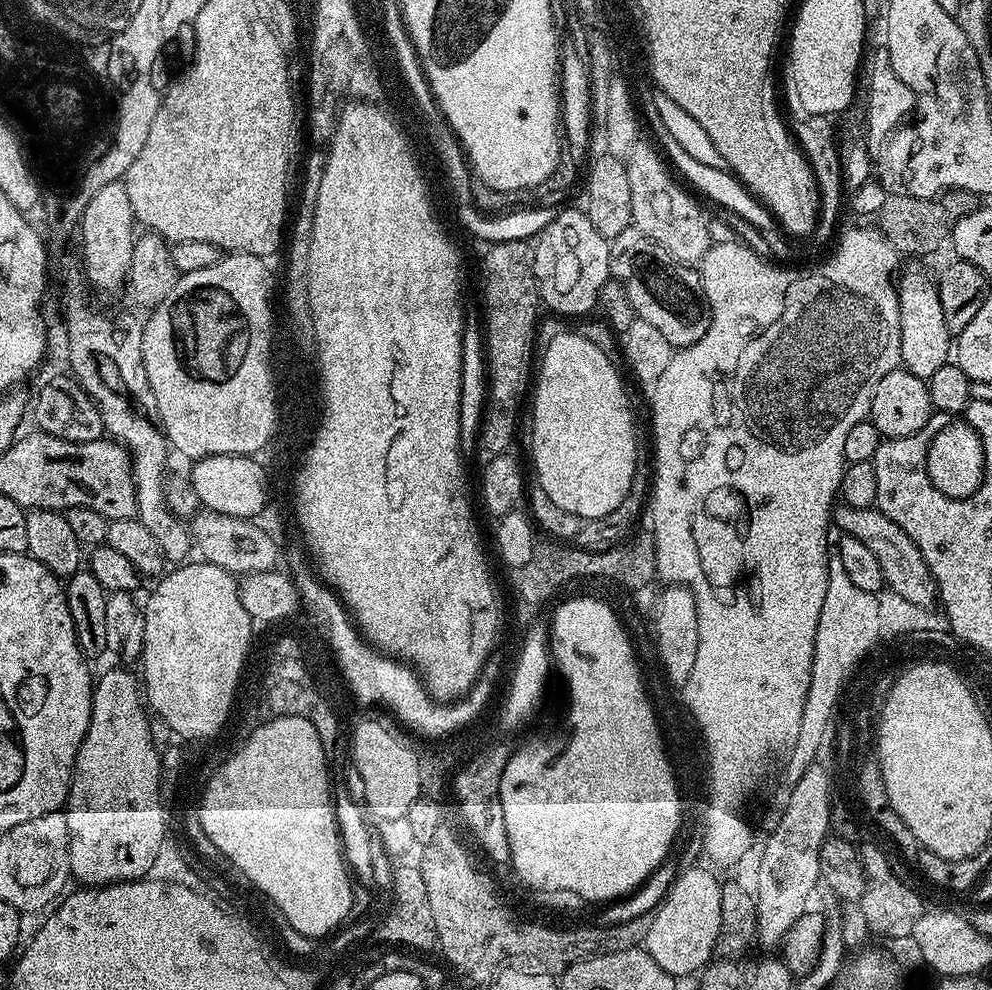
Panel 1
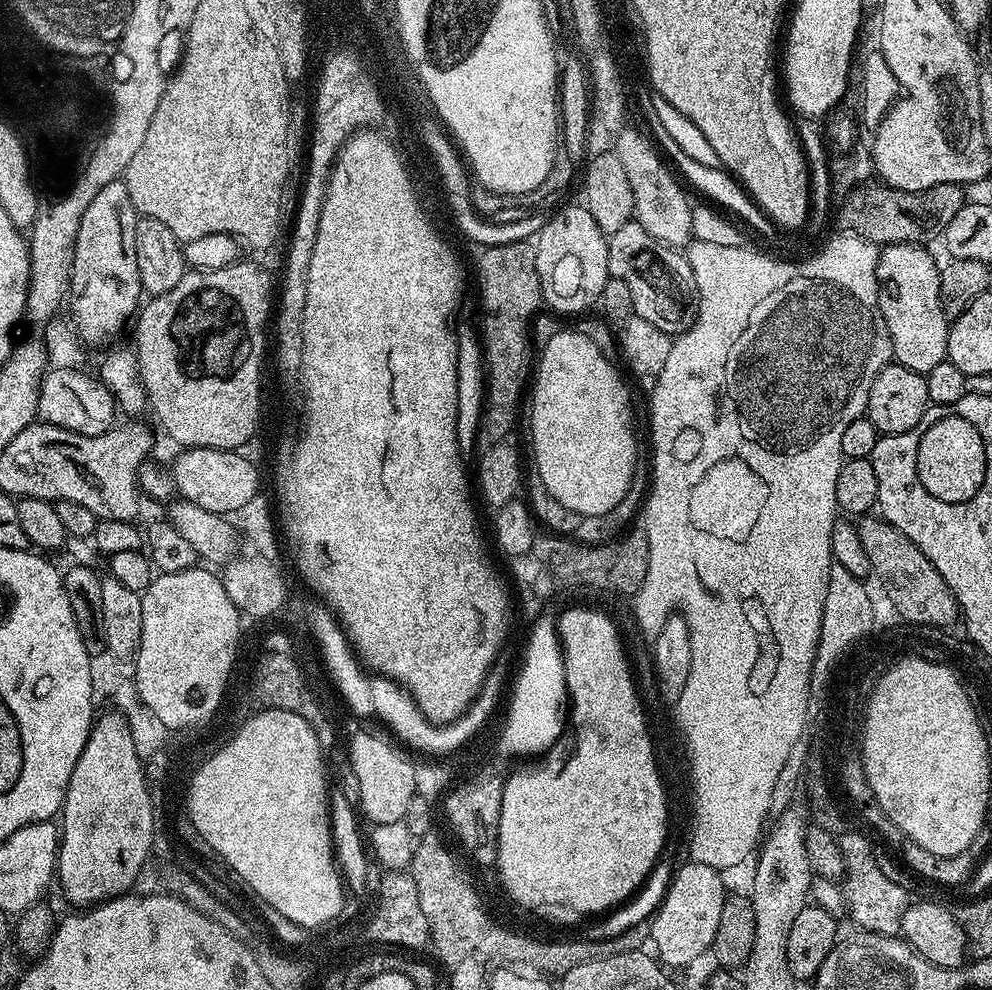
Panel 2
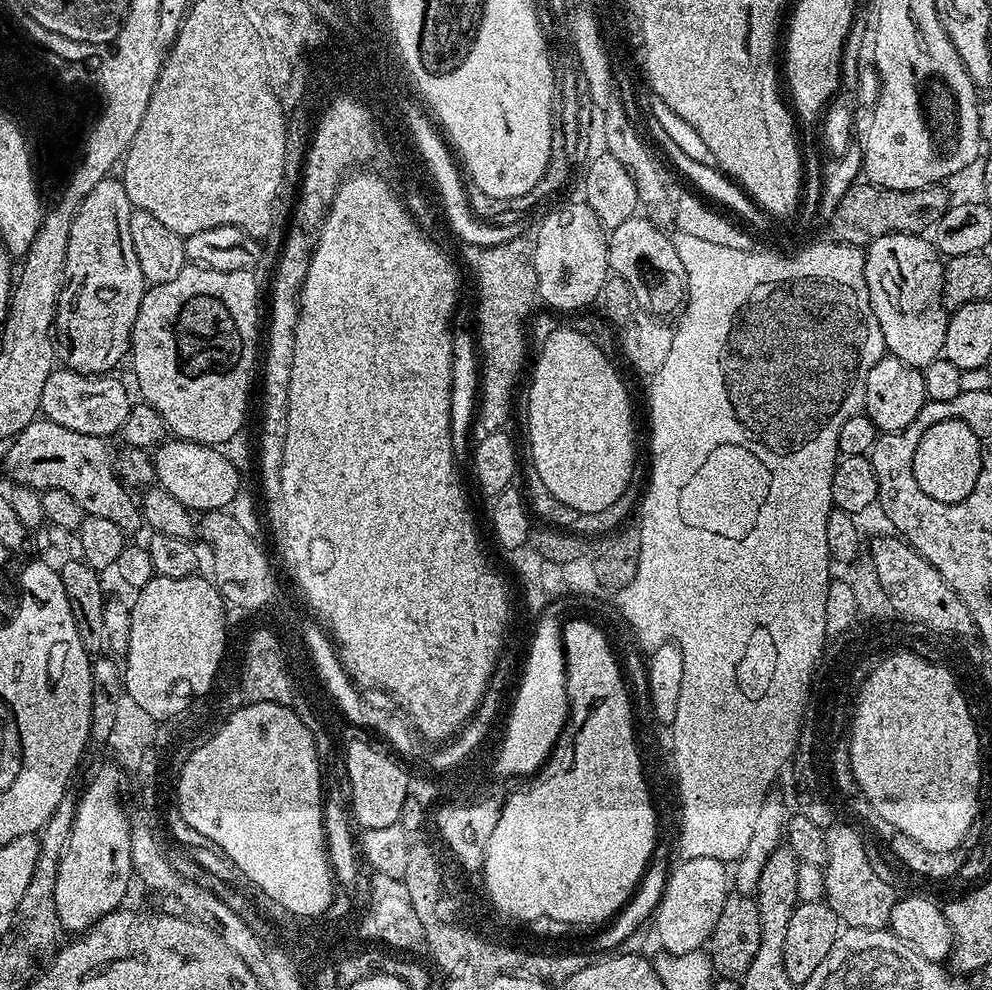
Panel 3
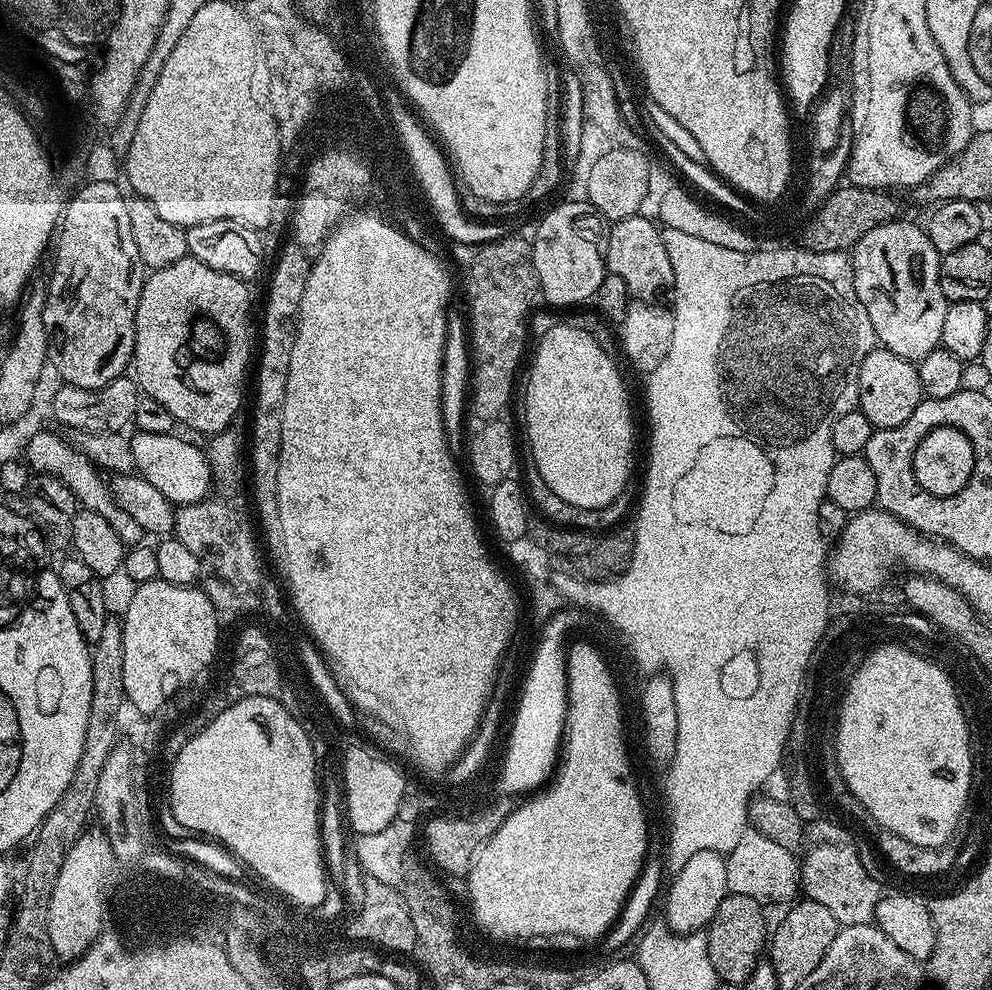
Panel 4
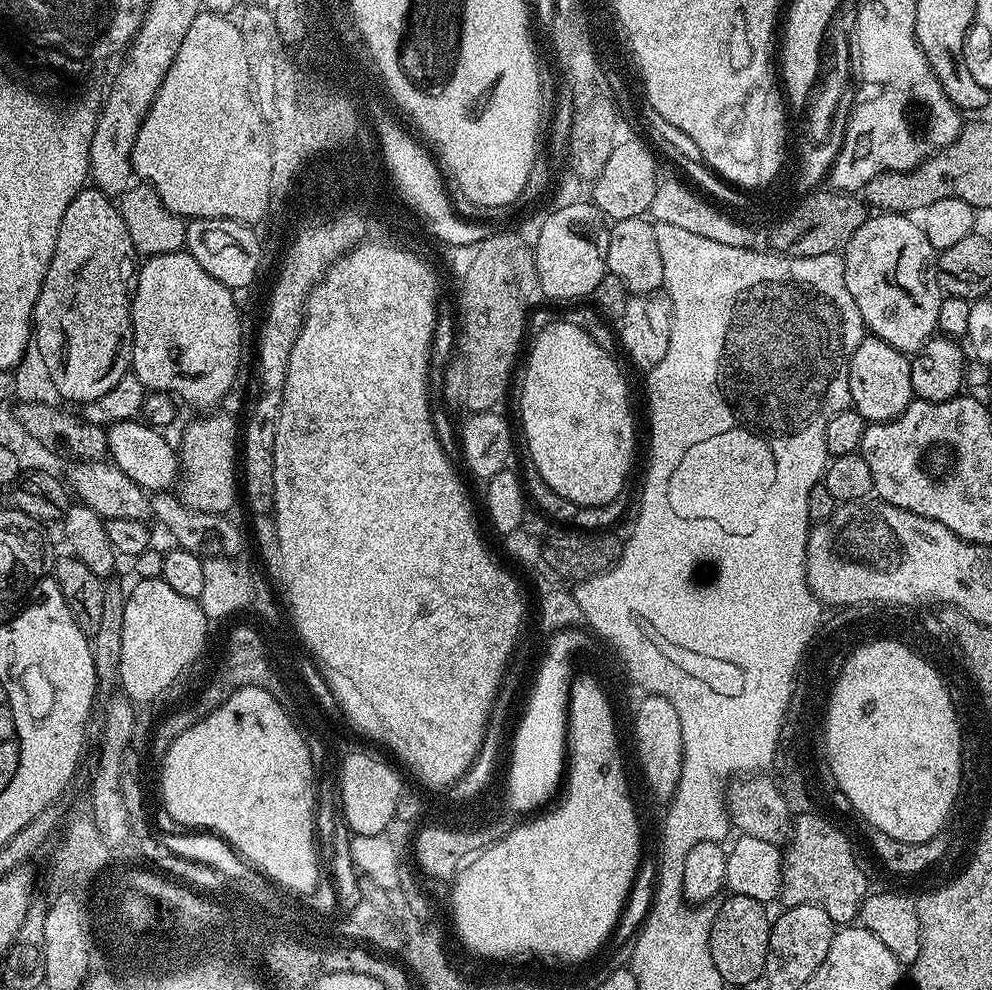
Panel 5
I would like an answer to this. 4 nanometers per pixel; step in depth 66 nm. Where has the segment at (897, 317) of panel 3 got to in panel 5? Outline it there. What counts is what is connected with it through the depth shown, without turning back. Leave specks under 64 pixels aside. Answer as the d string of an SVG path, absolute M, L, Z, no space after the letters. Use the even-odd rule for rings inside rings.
M885 212L872 214L855 230L853 237L842 249L846 290L862 314L865 329L882 342L894 346L905 354L915 354L937 331L938 310L942 293L936 281L937 249L930 246L926 234L911 215Z

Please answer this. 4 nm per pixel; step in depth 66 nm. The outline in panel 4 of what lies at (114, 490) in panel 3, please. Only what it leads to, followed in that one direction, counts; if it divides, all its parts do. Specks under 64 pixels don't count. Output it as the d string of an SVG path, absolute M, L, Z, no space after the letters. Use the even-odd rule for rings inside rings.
M39 430L30 438L26 447L26 464L33 473L43 474L46 476L59 476L63 479L64 485L76 495L77 501L89 512L100 512L102 518L106 518L106 522L110 522L110 526L114 526L114 531L118 534L118 538L122 538L122 542L126 546L140 546L145 543L146 533L142 526L138 526L138 522L134 522L134 518L130 518L130 514L126 514L126 510L122 510L116 505L115 500L106 498L106 492L100 488L96 488L97 469L92 466L86 468L72 468L68 472L68 464L89 463L86 454L77 448L75 443L63 440L60 436L55 436L52 432Z

